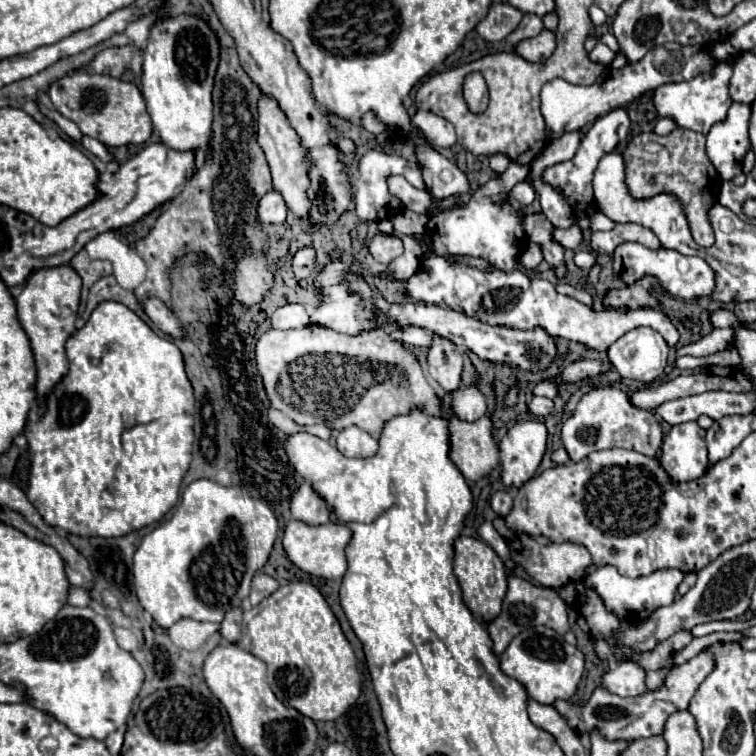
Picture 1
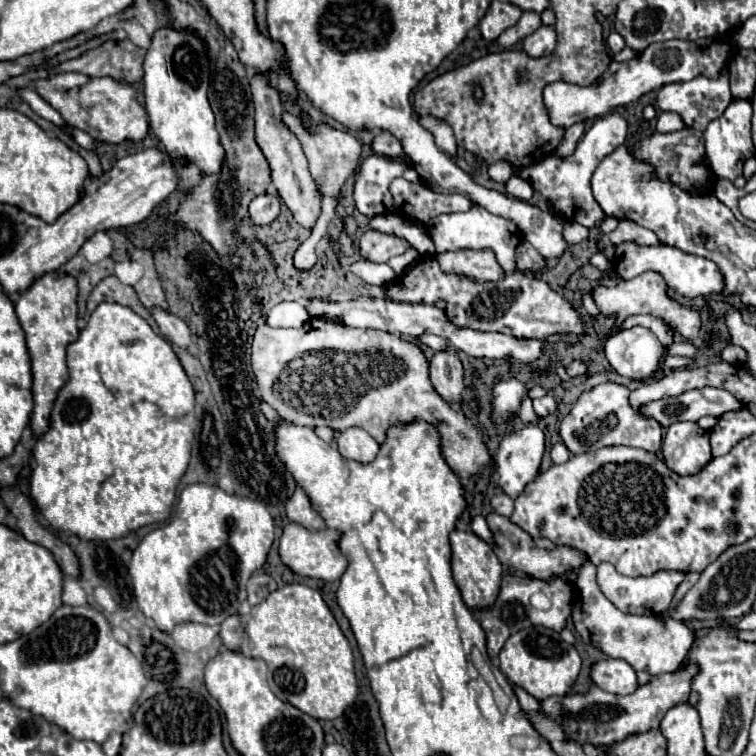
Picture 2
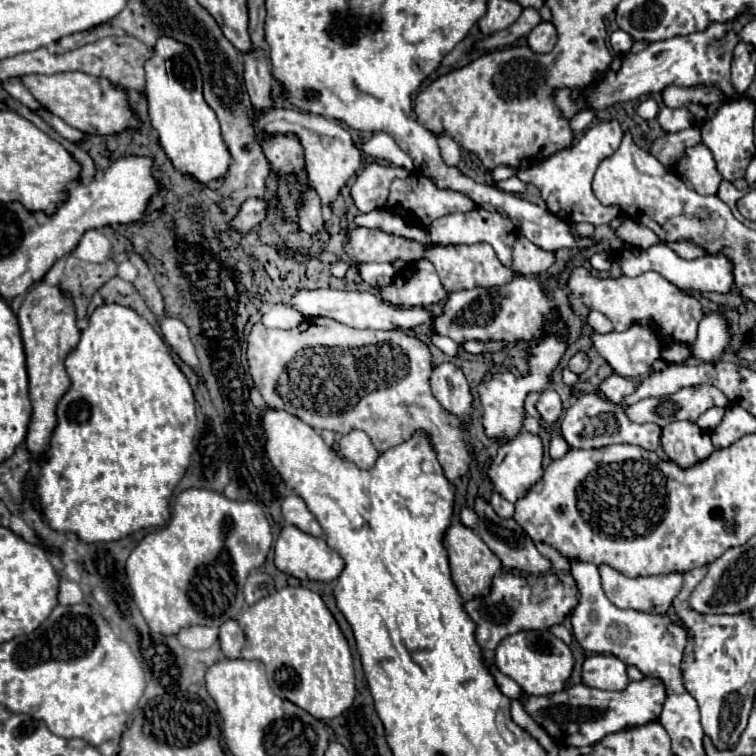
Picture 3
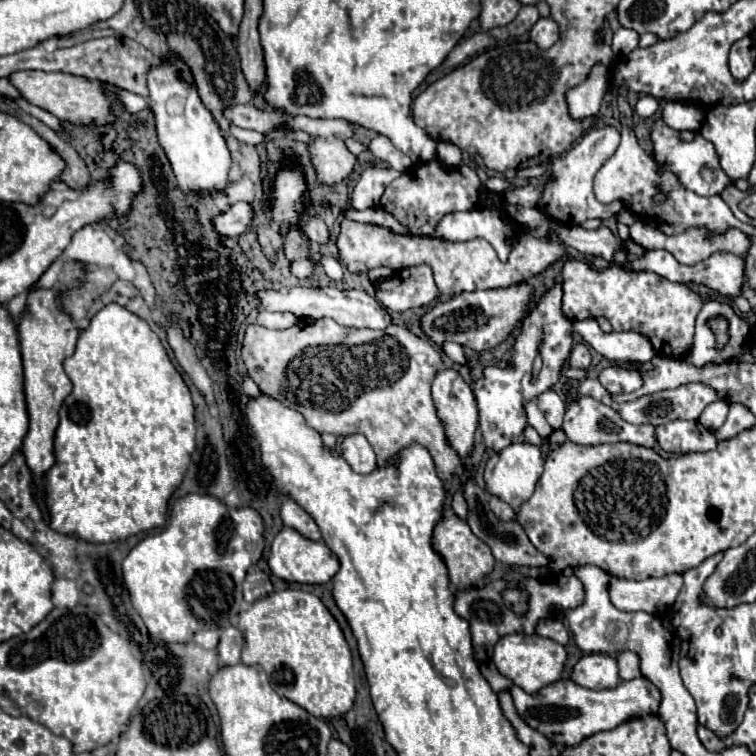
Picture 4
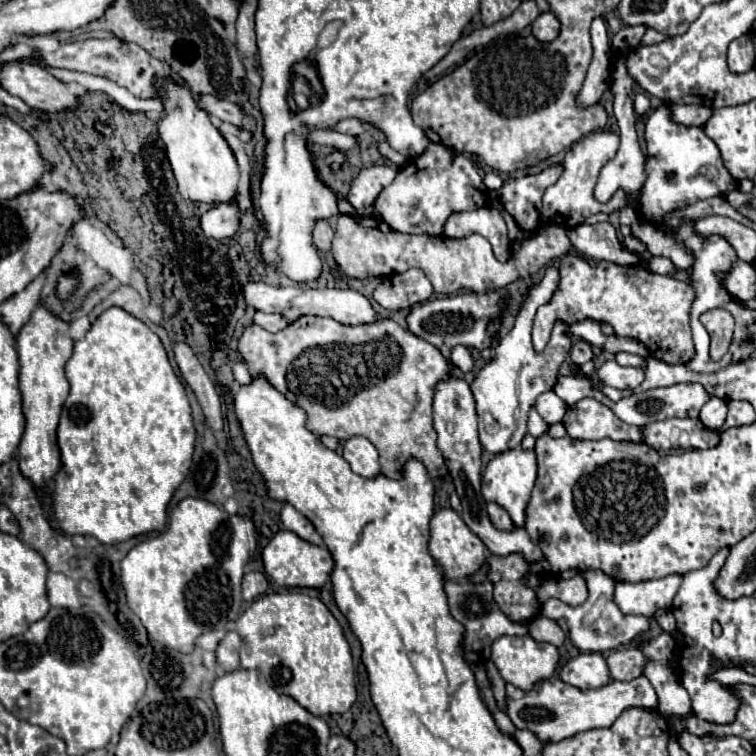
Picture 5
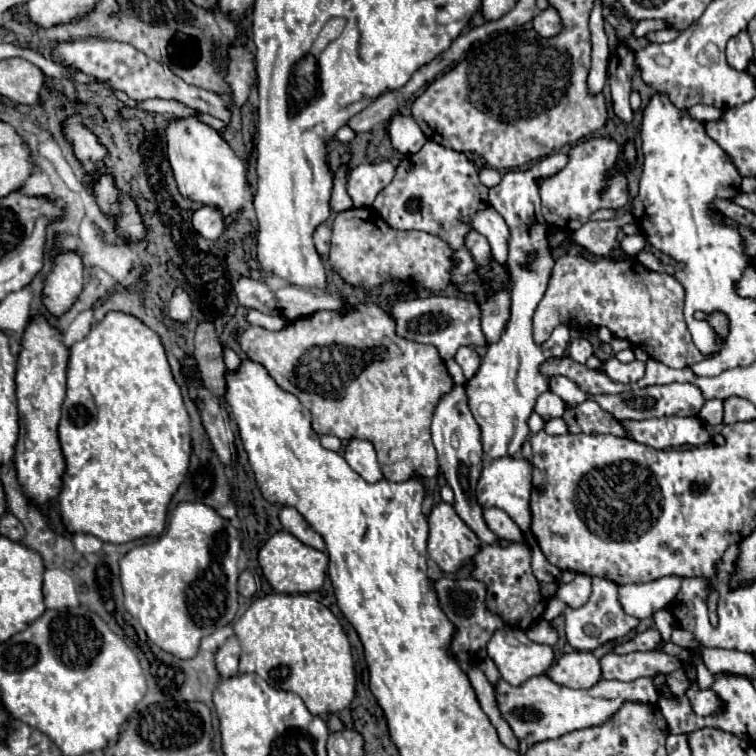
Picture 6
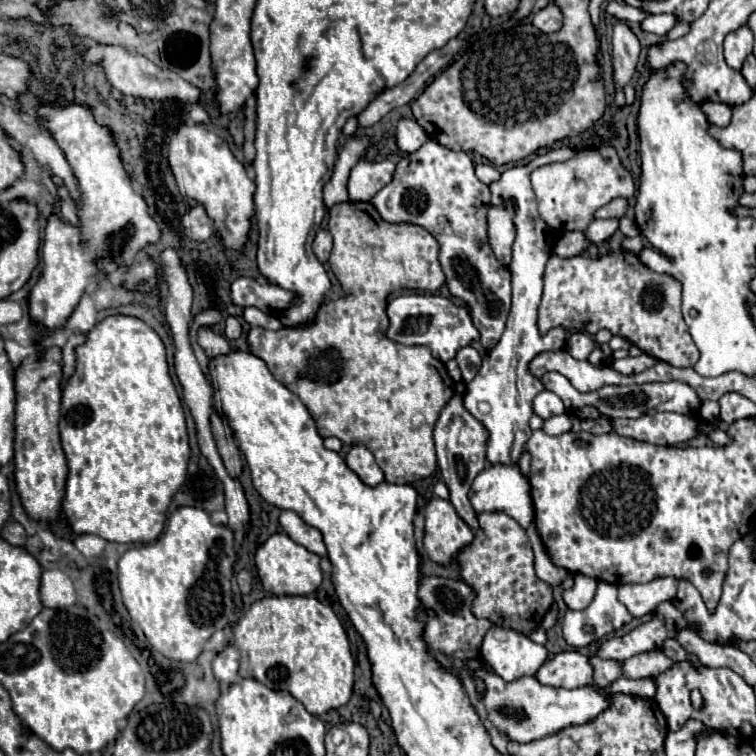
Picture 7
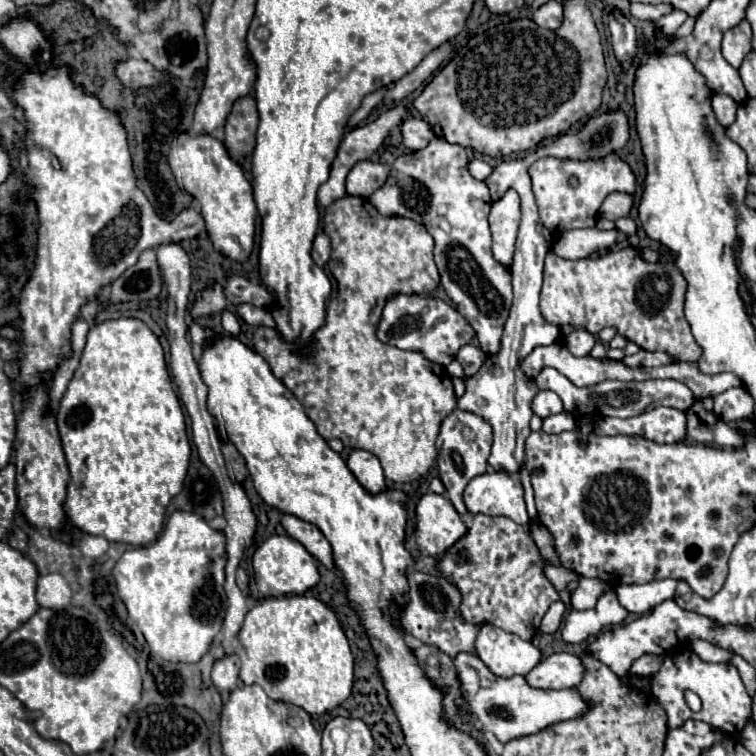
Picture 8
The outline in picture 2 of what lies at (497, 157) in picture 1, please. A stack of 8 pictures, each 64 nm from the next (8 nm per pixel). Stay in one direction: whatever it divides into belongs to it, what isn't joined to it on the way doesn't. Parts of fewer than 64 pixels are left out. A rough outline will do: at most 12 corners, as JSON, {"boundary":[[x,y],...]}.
{"boundary":[[496,162],[488,168],[492,180],[504,184],[514,174],[512,164]]}

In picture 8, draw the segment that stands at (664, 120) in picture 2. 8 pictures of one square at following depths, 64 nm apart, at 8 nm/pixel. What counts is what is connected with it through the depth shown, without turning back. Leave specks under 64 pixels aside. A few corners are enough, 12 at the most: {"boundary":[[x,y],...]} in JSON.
{"boundary":[[726,94],[712,100],[718,122],[724,128],[736,120],[738,104]]}

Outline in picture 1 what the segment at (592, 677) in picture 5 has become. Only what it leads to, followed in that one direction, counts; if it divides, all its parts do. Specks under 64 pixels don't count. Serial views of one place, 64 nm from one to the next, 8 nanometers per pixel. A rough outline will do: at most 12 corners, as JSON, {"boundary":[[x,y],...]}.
{"boundary":[[632,662],[612,664],[602,688],[624,698],[648,690],[644,670]]}

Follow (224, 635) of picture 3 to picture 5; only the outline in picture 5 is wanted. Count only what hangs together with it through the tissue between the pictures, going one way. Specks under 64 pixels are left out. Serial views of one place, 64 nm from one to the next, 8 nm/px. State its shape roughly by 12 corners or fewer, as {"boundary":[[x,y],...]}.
{"boundary":[[228,632],[218,644],[216,658],[224,672],[240,668],[242,640]]}

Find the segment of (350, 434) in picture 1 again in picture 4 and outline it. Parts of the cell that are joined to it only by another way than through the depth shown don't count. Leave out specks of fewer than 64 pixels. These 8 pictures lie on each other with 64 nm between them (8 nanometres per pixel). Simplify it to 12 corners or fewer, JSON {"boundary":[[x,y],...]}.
{"boundary":[[362,434],[342,440],[342,456],[358,474],[376,470],[376,454]]}

